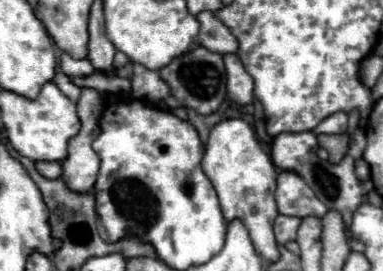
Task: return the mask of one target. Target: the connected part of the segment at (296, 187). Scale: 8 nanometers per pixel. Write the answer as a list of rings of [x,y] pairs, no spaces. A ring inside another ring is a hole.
[[[281,172],[277,176],[275,200],[279,206],[279,214],[285,214],[285,216],[321,218],[327,212],[327,206],[323,206],[323,202],[315,198],[313,190],[295,172]]]

